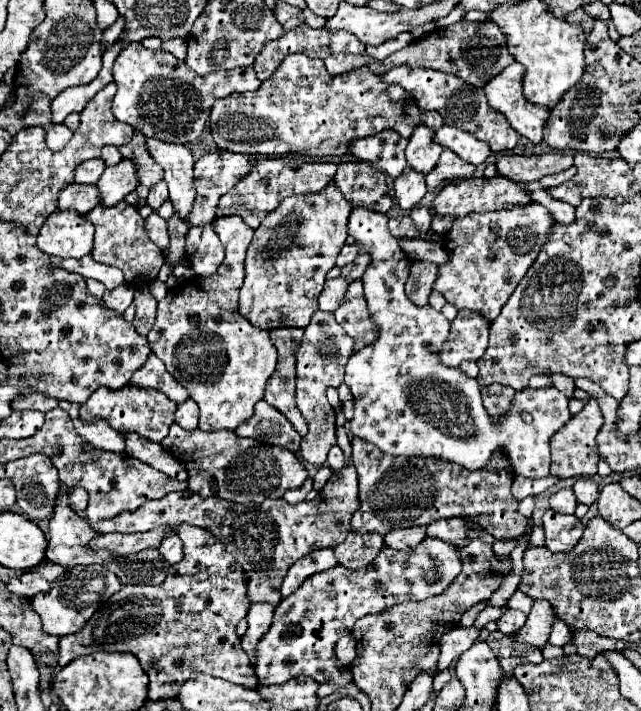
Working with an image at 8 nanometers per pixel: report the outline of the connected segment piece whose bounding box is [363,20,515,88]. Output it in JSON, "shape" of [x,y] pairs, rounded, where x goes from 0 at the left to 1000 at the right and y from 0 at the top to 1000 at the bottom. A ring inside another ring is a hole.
{"shape":[[[716,28],[713,34],[704,34],[688,42],[676,42],[669,51],[657,51],[654,56],[641,59],[629,70],[610,76],[601,84],[582,84],[579,79],[566,79],[566,93],[579,96],[585,104],[607,101],[613,93],[635,90],[635,93],[666,93],[685,101],[700,101],[725,113],[729,118],[741,118],[754,124],[769,107],[782,104],[794,90],[800,90],[800,79],[788,68],[788,51],[782,48],[778,37],[769,31],[729,31]]]}

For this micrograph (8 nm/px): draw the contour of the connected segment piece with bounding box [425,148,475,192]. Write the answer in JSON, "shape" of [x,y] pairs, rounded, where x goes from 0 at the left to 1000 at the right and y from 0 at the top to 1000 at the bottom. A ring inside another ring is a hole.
{"shape":[[[694,208],[691,217],[688,217],[688,222],[685,222],[685,231],[679,233],[679,239],[672,245],[663,248],[663,253],[666,253],[669,267],[679,270],[691,256],[716,253],[716,250],[735,250],[738,242],[741,242],[741,233],[729,231],[710,214],[700,214]]]}

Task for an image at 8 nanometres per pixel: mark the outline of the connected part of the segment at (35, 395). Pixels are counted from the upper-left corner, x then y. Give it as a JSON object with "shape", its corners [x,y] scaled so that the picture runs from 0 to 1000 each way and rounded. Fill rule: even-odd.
{"shape":[[[39,551],[39,557],[30,557],[20,563],[20,577],[61,577],[76,579],[89,574],[89,563],[70,557],[67,551]]]}

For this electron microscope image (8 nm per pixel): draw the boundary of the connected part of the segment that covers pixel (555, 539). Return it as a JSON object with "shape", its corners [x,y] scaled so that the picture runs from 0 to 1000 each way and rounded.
{"shape":[[[853,717],[847,723],[847,743],[850,743],[850,762],[860,776],[891,776],[897,765],[906,759],[913,740],[900,726],[869,723]]]}

